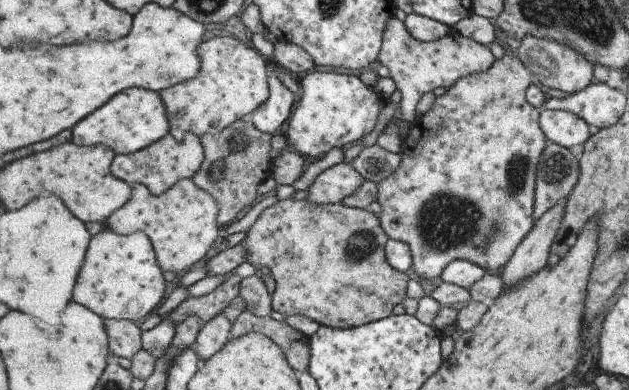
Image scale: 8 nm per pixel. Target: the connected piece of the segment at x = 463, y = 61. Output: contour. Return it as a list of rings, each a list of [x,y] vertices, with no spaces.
[[[391,17],[382,30],[380,49],[376,60],[385,66],[391,80],[399,92],[400,102],[397,104],[400,118],[407,123],[414,122],[415,104],[417,100],[435,88],[450,87],[458,78],[466,74],[487,70],[494,61],[489,45],[481,45],[471,38],[463,37],[459,33],[449,32],[434,41],[420,41],[411,36],[403,21]]]

